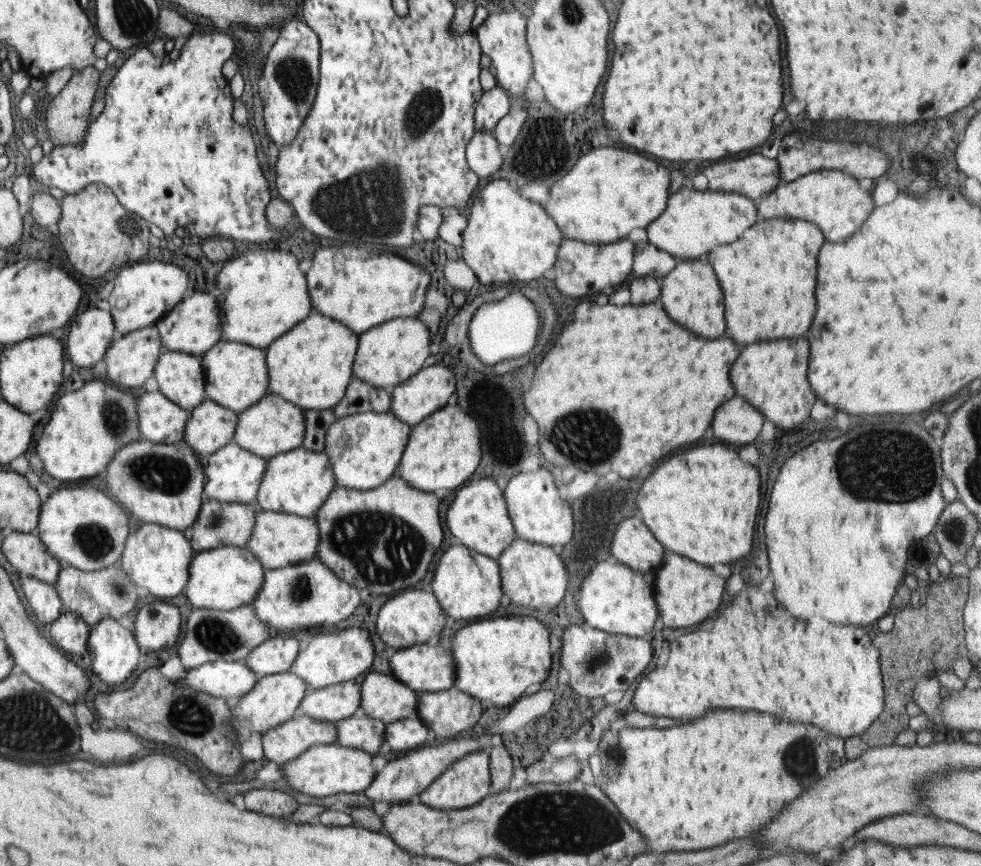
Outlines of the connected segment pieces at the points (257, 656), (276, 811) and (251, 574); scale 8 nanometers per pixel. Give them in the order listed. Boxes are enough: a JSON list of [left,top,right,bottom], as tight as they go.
[[244,633,299,679],[244,786,298,818],[184,546,266,610]]

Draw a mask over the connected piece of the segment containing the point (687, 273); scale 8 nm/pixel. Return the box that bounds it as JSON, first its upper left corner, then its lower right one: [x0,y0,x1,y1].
[660,260,726,338]

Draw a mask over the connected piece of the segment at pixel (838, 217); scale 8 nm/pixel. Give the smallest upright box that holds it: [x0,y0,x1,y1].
[757,170,876,242]

